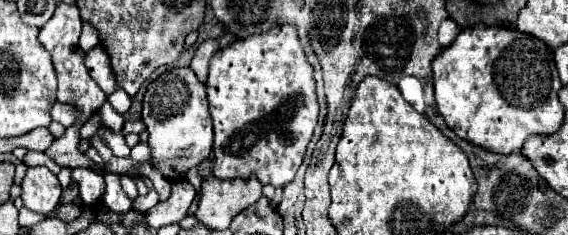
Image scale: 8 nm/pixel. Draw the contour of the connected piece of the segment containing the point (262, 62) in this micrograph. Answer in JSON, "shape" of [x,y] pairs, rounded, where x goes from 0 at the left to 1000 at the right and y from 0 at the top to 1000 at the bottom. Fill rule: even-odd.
{"shape":[[[511,102],[482,111],[465,145],[447,145],[433,170],[415,170],[405,196],[384,213],[370,255],[366,315],[366,434],[377,519],[377,698],[373,740],[380,757],[444,757],[451,749],[461,783],[496,800],[518,766],[539,621],[560,519],[560,426],[553,383],[549,281],[528,196],[525,136]]]}

